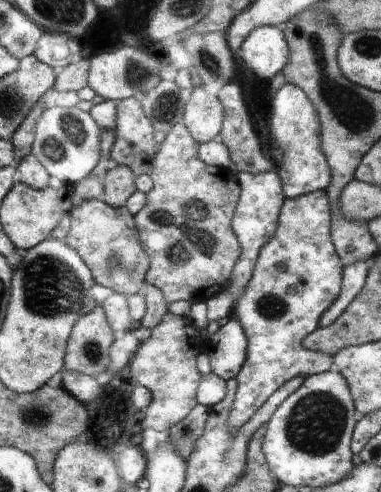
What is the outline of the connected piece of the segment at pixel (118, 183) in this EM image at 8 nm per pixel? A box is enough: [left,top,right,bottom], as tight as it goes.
[101,165,136,207]

